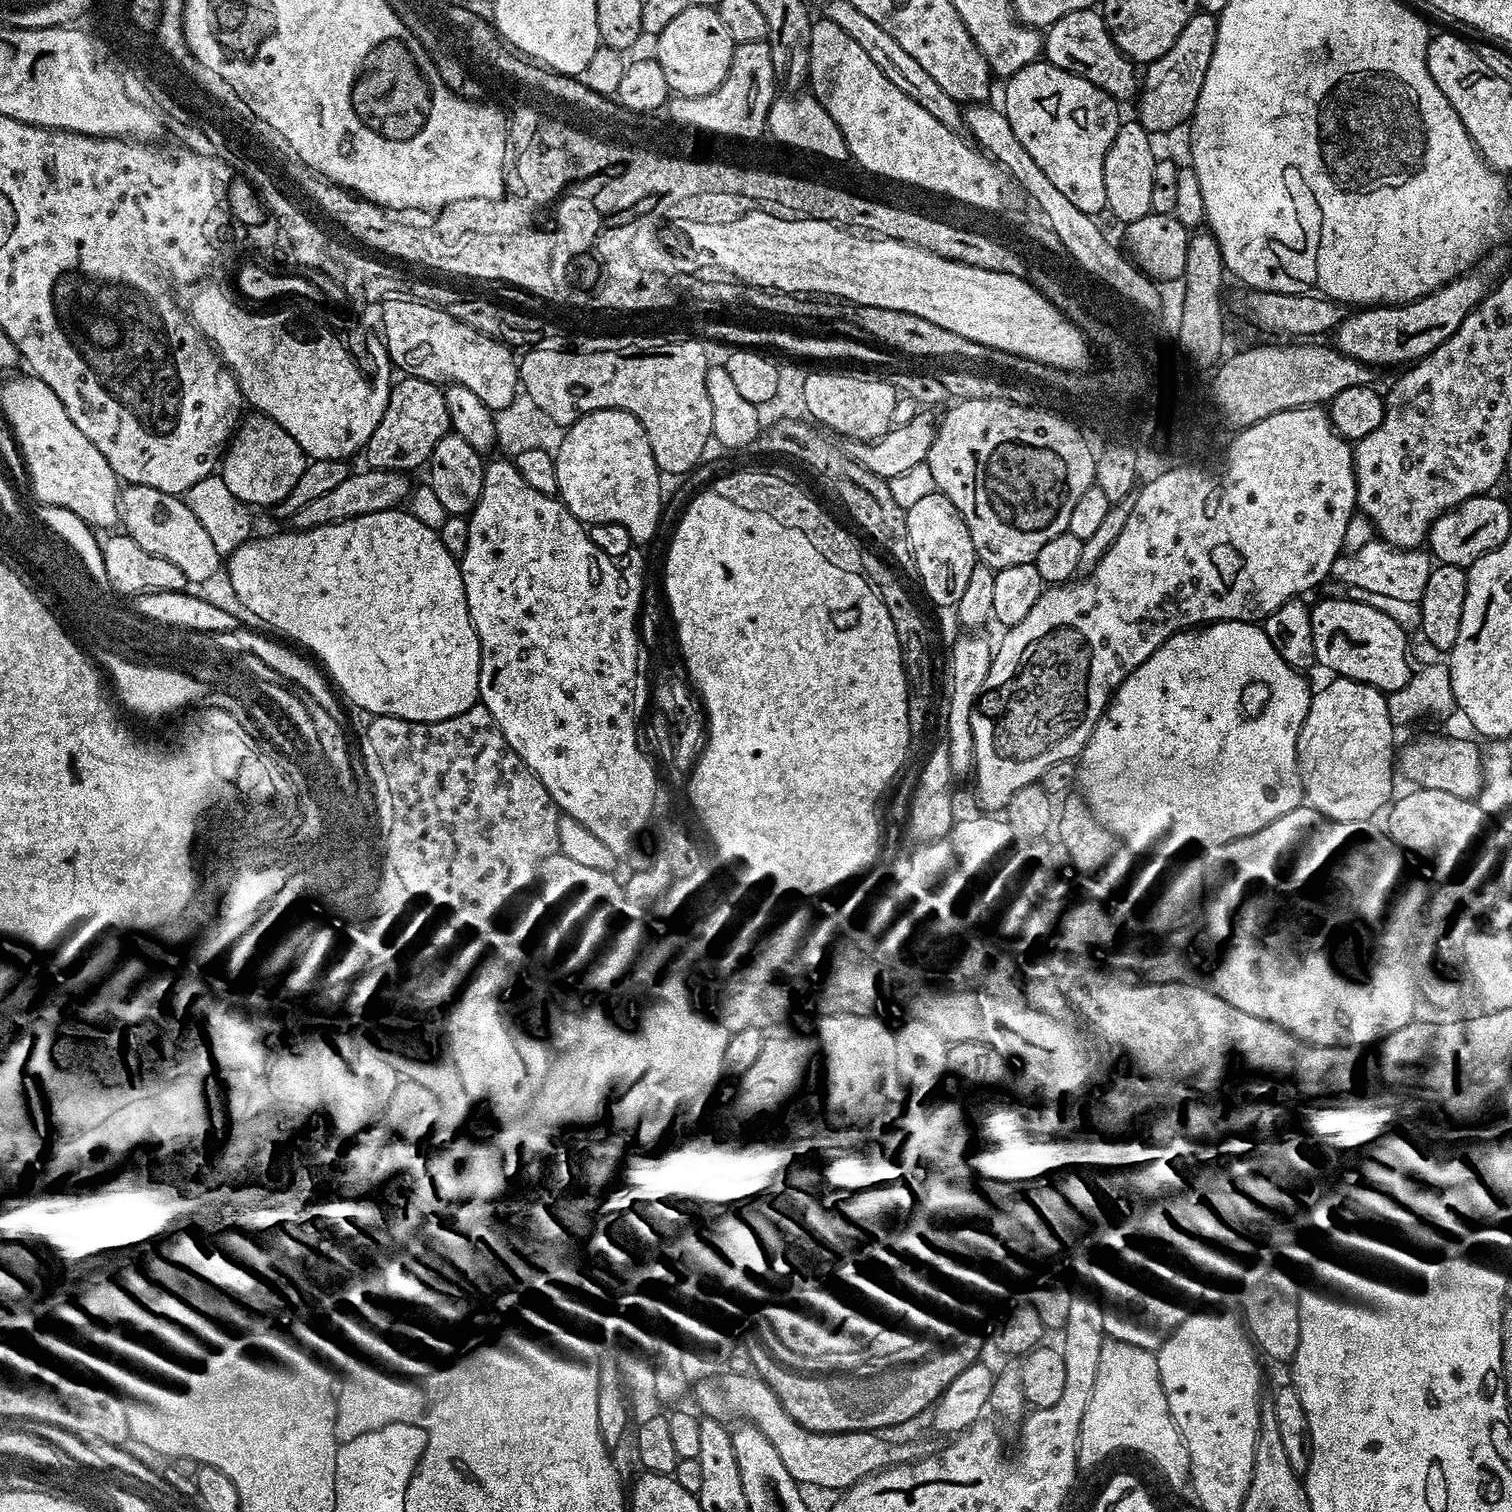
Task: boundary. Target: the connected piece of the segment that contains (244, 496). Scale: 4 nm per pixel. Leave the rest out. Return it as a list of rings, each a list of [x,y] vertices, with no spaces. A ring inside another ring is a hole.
[[[263,414],[245,415],[233,437],[228,441],[218,465],[218,475],[225,480],[234,498],[247,506],[269,504],[275,506],[294,490],[298,478],[302,478],[306,457],[302,446]]]

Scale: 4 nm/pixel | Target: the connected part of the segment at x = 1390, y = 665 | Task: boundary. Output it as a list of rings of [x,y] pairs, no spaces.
[[[1347,598],[1341,600],[1320,600],[1311,605],[1312,633],[1314,634],[1314,654],[1319,667],[1329,668],[1337,677],[1345,676],[1363,684],[1369,684],[1385,694],[1402,690],[1413,674],[1414,664],[1408,661],[1409,633],[1389,615],[1362,602]]]

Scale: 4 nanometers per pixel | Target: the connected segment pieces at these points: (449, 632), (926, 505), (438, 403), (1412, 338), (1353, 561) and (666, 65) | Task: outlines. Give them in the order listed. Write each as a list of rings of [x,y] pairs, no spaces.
[[[395,507],[374,514],[362,514],[326,526],[287,531],[276,532],[273,536],[258,537],[259,535],[257,535],[235,548],[226,558],[228,584],[232,587],[237,602],[250,615],[257,616],[262,623],[269,624],[272,628],[277,628],[281,632],[281,634],[279,633],[281,637],[289,636],[289,638],[284,638],[289,641],[297,640],[297,642],[292,642],[299,645],[301,649],[309,648],[309,650],[304,650],[307,650],[319,661],[323,671],[330,677],[331,683],[339,689],[343,699],[349,705],[362,706],[363,709],[370,710],[374,717],[393,716],[410,722],[426,722],[429,724],[430,722],[442,722],[446,718],[454,718],[458,714],[470,710],[478,703],[480,694],[480,687],[478,686],[480,643],[466,606],[466,590],[462,582],[457,557],[452,556],[450,550],[446,550],[446,546],[442,546],[440,533],[437,529],[422,526],[422,522],[418,522],[418,518],[414,518],[406,510]]]
[[[938,490],[926,494],[926,498],[921,498],[906,511],[908,541],[916,563],[915,575],[920,575],[920,580],[924,583],[924,592],[934,603],[951,609],[958,602],[958,598],[962,598],[966,582],[970,578],[970,570],[974,570],[978,563],[970,530],[954,502],[950,502],[950,498],[946,498]]]
[[[405,375],[400,379],[392,385],[386,414],[382,414],[378,430],[370,434],[368,446],[363,449],[362,456],[368,459],[368,468],[408,474],[411,473],[411,468],[423,469],[427,465],[434,446],[438,446],[441,438],[448,435],[452,423],[446,410],[446,398],[441,385],[432,384],[417,376]]]
[[[1493,250],[1472,271],[1457,276],[1443,288],[1420,296],[1417,300],[1410,300],[1406,304],[1368,306],[1353,311],[1334,329],[1335,347],[1359,364],[1370,364],[1376,370],[1388,368],[1391,364],[1411,365],[1442,346],[1442,342],[1446,342],[1446,338],[1450,338],[1450,334],[1462,326],[1462,318],[1479,306],[1505,271],[1503,268],[1503,254],[1500,250]]]
[[[1374,538],[1356,553],[1341,554],[1334,562],[1331,577],[1344,582],[1347,587],[1364,588],[1393,599],[1419,603],[1432,569],[1431,557],[1423,552],[1425,551],[1421,549],[1396,548],[1379,538]]]
[[[695,6],[682,10],[682,14],[670,21],[666,30],[655,37],[654,44],[654,58],[662,66],[662,74],[666,74],[669,93],[677,96],[705,96],[718,90],[730,70],[737,46],[715,8]]]

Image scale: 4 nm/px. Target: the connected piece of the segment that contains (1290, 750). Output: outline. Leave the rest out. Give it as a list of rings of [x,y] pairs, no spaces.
[[[1217,620],[1214,624],[1186,628],[1183,632],[1176,632],[1170,638],[1166,638],[1166,642],[1162,642],[1162,646],[1158,646],[1158,650],[1154,650],[1154,654],[1150,654],[1150,658],[1146,658],[1146,662],[1142,662],[1142,666],[1138,666],[1131,672],[1113,692],[1112,699],[1108,702],[1108,707],[1104,709],[1104,712],[1098,718],[1098,722],[1094,726],[1083,752],[1078,757],[1078,767],[1080,769],[1079,795],[1083,796],[1090,806],[1094,818],[1098,818],[1098,822],[1102,822],[1102,826],[1109,828],[1115,836],[1122,838],[1126,842],[1128,849],[1134,854],[1152,852],[1148,854],[1155,854],[1160,858],[1169,858],[1168,856],[1176,856],[1179,852],[1186,851],[1187,848],[1220,848],[1220,850],[1224,850],[1238,838],[1246,838],[1246,834],[1254,834],[1258,830],[1262,830],[1262,826],[1270,826],[1270,822],[1274,822],[1274,818],[1282,818],[1282,814],[1290,814],[1290,810],[1301,807],[1304,800],[1304,787],[1300,777],[1300,759],[1296,753],[1296,743],[1298,742],[1298,734],[1302,730],[1302,722],[1310,710],[1313,689],[1311,687],[1308,688],[1307,682],[1300,676],[1303,675],[1286,663],[1282,658],[1282,654],[1278,654],[1278,650],[1274,650],[1273,644],[1270,643],[1270,638],[1266,638],[1263,627],[1259,623],[1247,620]]]

